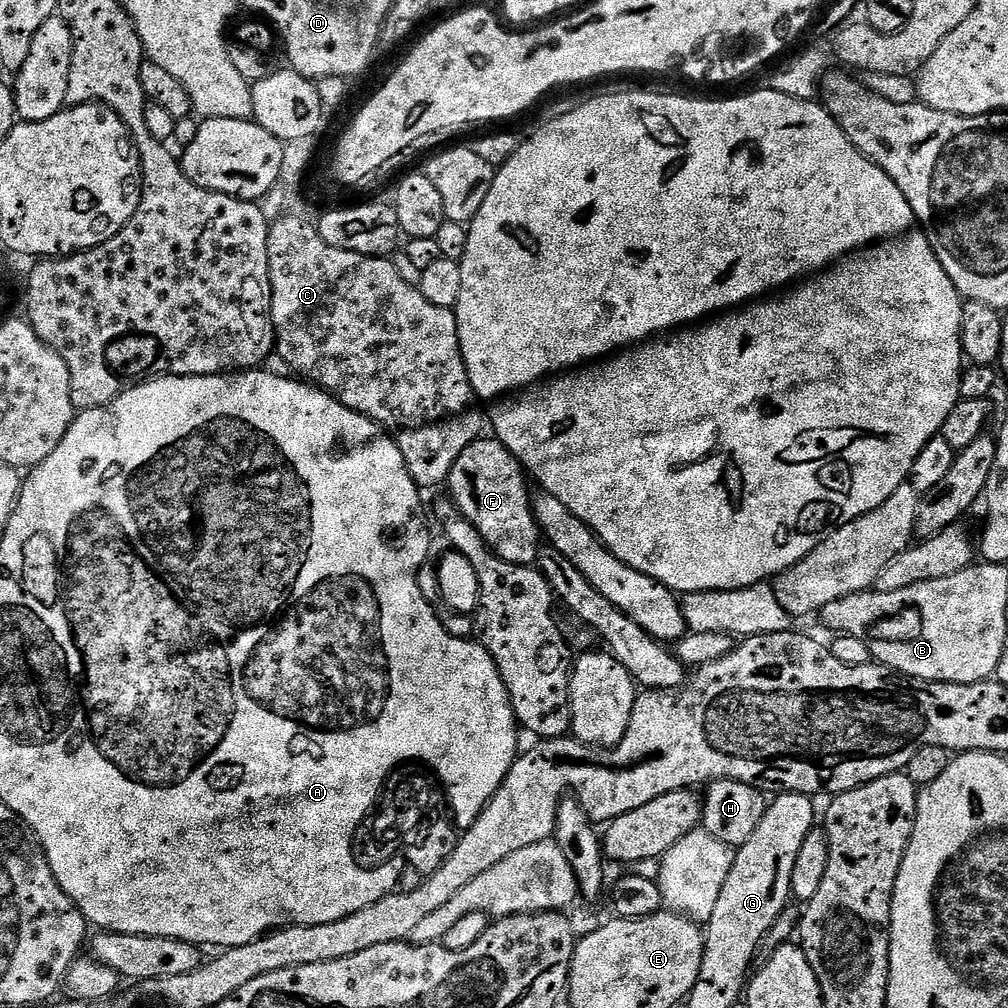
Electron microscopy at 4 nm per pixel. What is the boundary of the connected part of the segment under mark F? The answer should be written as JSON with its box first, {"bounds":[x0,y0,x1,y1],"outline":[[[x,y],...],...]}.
{"bounds":[446,438,542,566],"outline":[[[479,438],[470,442],[462,454],[453,463],[453,468],[448,474],[446,481],[447,495],[450,497],[457,510],[482,534],[486,546],[498,558],[502,558],[511,564],[527,564],[529,566],[537,563],[542,547],[542,533],[536,521],[536,515],[532,512],[533,493],[528,492],[529,477],[520,466],[520,461],[506,450],[506,446],[501,440],[495,438]]]}

